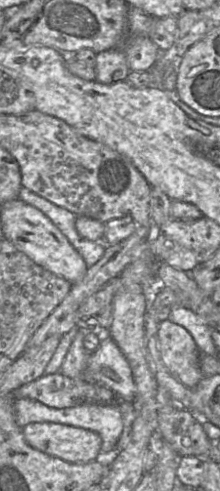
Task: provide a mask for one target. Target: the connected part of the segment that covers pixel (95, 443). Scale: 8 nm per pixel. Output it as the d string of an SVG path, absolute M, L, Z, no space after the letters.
M42 422L30 423L22 430L31 447L69 463L89 463L101 454L100 435L88 429Z

